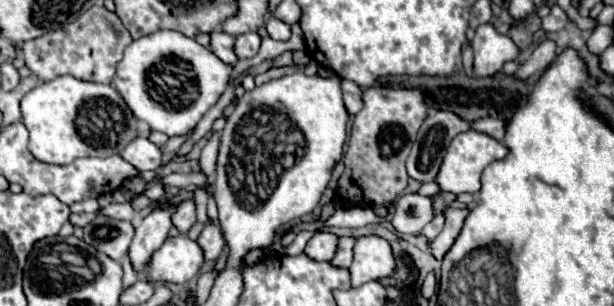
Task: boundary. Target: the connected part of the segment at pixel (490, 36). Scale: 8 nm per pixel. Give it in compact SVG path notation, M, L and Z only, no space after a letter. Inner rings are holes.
M490 23L480 25L476 29L476 37L472 39L472 49L474 49L476 77L496 75L504 67L504 63L514 61L522 53L512 39L508 39L506 35L498 35Z

